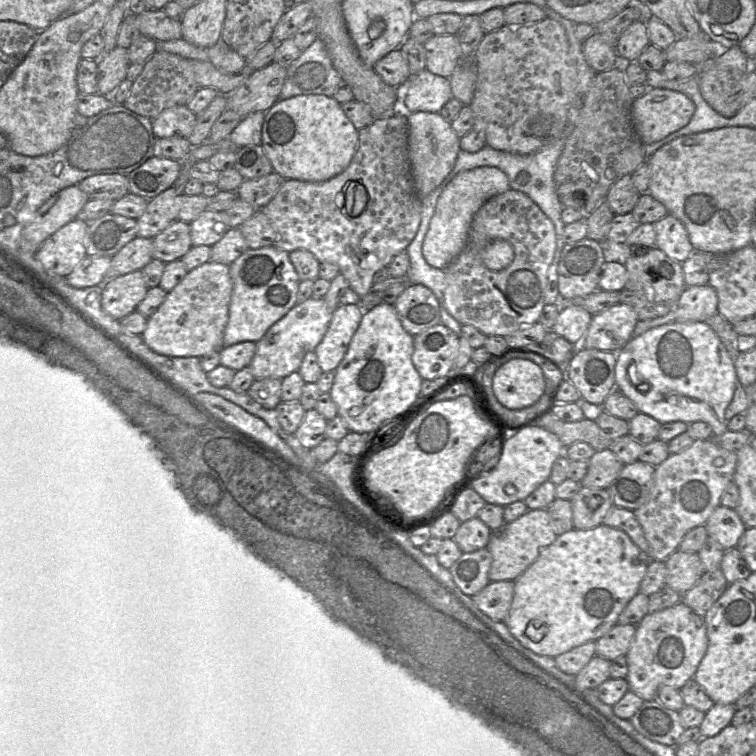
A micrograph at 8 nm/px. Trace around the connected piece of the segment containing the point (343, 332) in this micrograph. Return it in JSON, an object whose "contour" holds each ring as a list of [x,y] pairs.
{"contour":[[[340,304],[333,311],[328,329],[314,351],[323,372],[336,370],[347,352],[363,314],[361,304]]]}

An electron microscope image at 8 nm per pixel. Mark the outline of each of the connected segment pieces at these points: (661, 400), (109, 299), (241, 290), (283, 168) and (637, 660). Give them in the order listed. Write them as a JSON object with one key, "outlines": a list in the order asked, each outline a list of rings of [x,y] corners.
{"outlines":[[[[706,322],[664,324],[633,336],[617,352],[615,381],[615,390],[628,397],[638,412],[651,416],[661,424],[676,421],[691,424],[703,421],[711,426],[714,436],[719,436],[727,430],[725,412],[738,386],[735,361]]],[[[141,270],[105,280],[101,286],[102,308],[117,320],[136,311],[150,289]]],[[[275,246],[248,249],[230,264],[232,296],[223,347],[258,342],[268,329],[297,304],[299,277],[289,252]]],[[[298,95],[277,101],[265,112],[262,147],[275,172],[285,180],[327,181],[351,163],[359,143],[359,130],[332,96]]],[[[682,601],[672,607],[647,613],[636,626],[633,643],[626,654],[629,690],[644,701],[656,699],[662,687],[681,690],[692,678],[708,647],[705,615],[700,615]]]]}

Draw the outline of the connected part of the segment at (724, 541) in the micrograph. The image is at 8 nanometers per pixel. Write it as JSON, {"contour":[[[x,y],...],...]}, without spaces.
{"contour":[[[723,505],[714,510],[705,526],[708,535],[725,551],[738,545],[747,528],[735,509]]]}

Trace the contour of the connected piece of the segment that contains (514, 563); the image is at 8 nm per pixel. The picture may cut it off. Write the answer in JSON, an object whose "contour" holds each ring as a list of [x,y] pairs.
{"contour":[[[547,509],[528,510],[516,520],[505,523],[501,529],[492,531],[487,545],[492,557],[489,580],[515,582],[557,536]]]}

